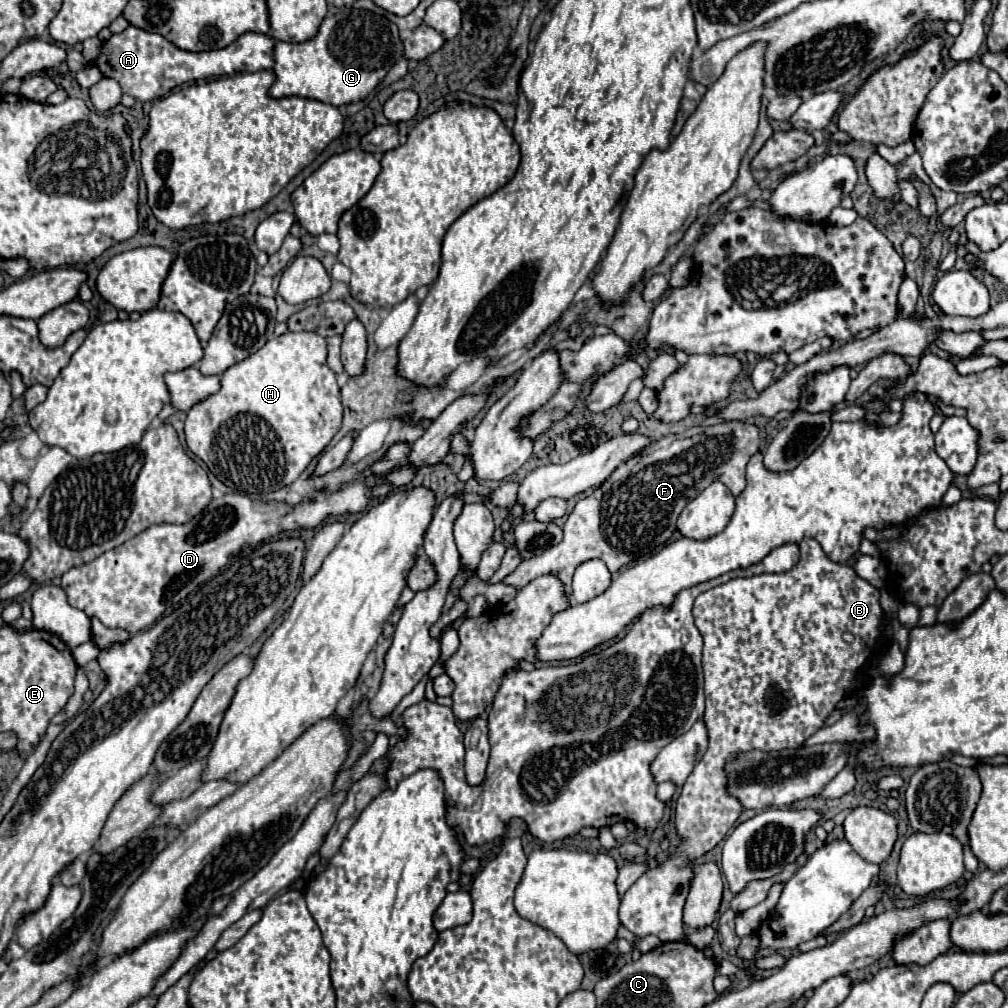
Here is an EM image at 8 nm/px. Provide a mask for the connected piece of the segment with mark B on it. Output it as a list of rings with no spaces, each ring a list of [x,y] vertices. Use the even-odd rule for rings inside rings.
[[[804,539],[800,543],[800,559],[786,573],[732,579],[716,589],[700,593],[694,603],[694,621],[704,637],[704,723],[710,745],[702,761],[686,779],[676,801],[674,827],[680,837],[678,847],[666,859],[660,859],[654,867],[650,867],[624,893],[620,905],[620,921],[626,929],[640,937],[656,935],[664,943],[686,939],[682,911],[694,879],[692,867],[696,865],[696,859],[704,857],[726,837],[728,829],[744,811],[740,799],[728,793],[728,773],[724,767],[734,761],[738,753],[748,753],[754,749],[800,749],[808,737],[824,727],[826,717],[834,713],[842,699],[860,699],[866,683],[862,669],[874,653],[882,651],[884,643],[884,611],[880,607],[880,591],[858,577],[852,567],[828,559],[820,543],[814,539]],[[754,677],[760,677],[760,683],[754,683]]]

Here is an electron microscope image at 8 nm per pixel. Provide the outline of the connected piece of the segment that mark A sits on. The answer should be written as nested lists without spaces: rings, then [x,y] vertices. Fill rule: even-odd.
[[[136,27],[124,29],[120,35],[112,35],[104,45],[94,65],[104,77],[112,77],[120,83],[122,91],[138,101],[154,101],[168,95],[182,83],[206,79],[206,77],[233,75],[242,71],[262,71],[274,67],[274,39],[264,33],[244,33],[232,45],[224,49],[192,53],[174,47],[170,41],[156,33],[148,33]]]

